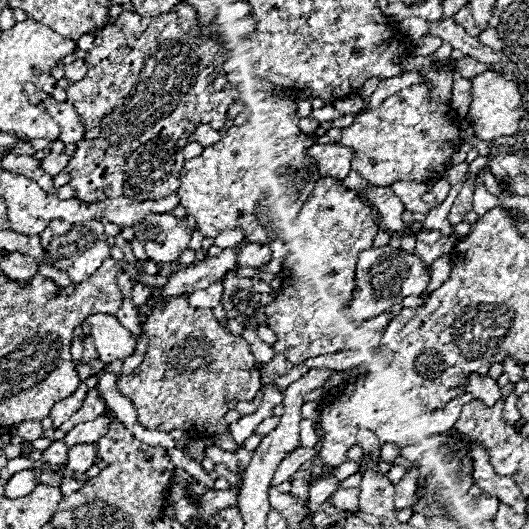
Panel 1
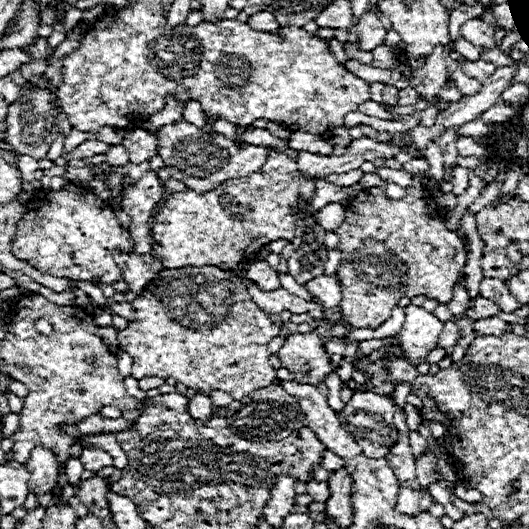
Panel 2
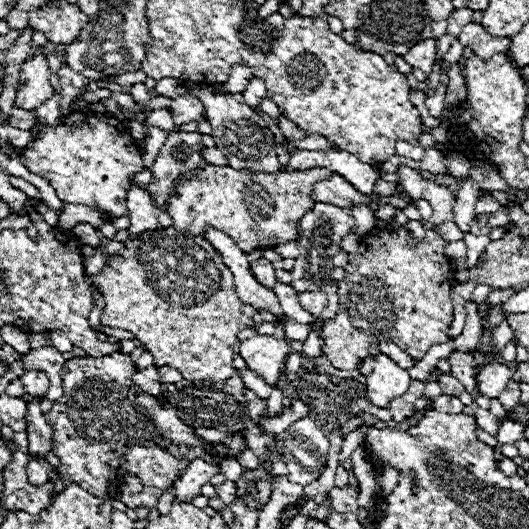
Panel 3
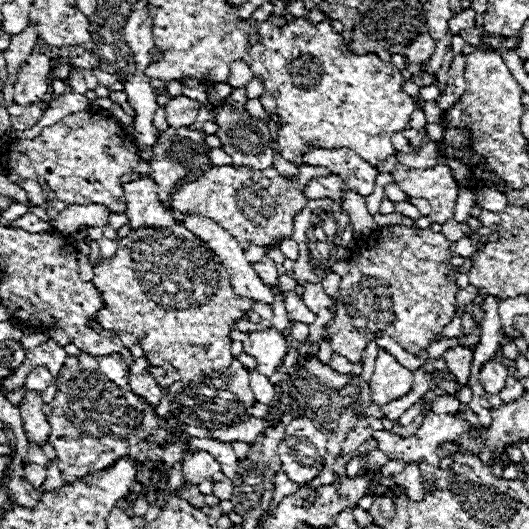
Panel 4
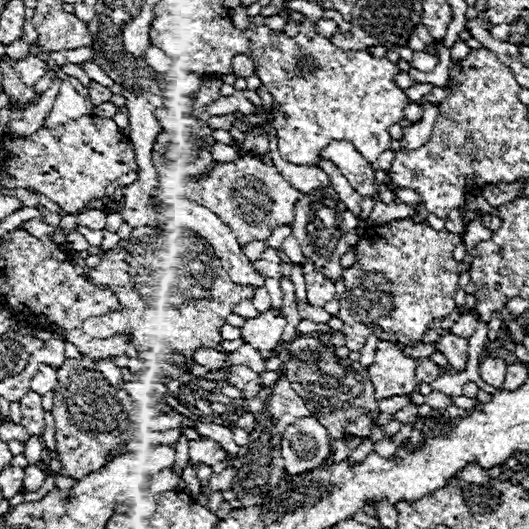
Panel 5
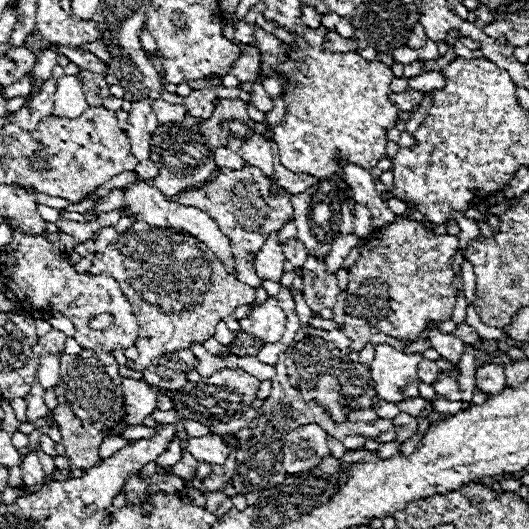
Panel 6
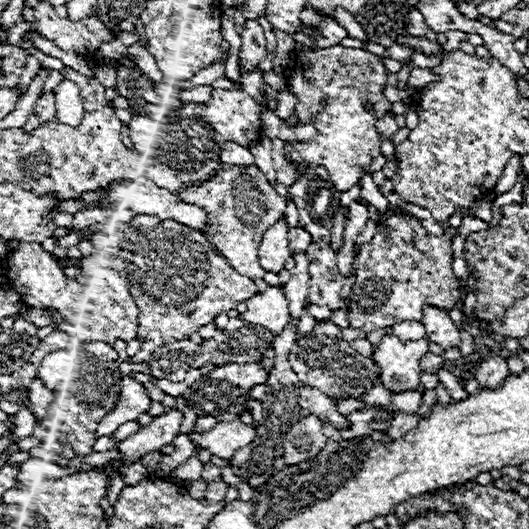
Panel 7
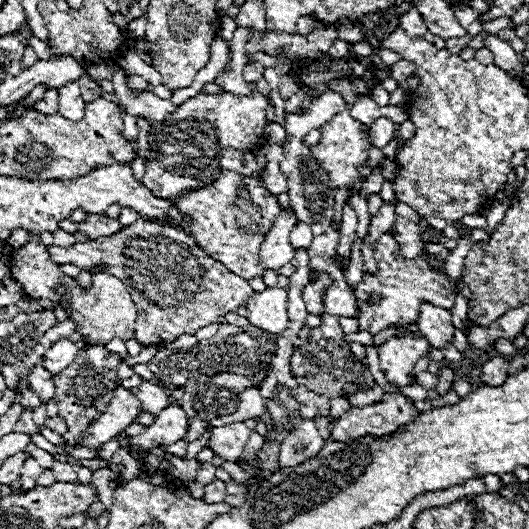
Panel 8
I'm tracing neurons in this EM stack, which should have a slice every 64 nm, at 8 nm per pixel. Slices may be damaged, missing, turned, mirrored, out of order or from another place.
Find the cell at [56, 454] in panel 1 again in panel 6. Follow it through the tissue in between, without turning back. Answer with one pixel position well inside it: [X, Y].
[519, 373]

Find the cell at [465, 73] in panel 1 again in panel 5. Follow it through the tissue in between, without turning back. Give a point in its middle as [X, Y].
[25, 123]

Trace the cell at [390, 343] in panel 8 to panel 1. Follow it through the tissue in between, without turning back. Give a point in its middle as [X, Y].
[113, 342]

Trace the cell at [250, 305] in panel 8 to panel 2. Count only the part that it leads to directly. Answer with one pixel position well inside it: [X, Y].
[305, 354]

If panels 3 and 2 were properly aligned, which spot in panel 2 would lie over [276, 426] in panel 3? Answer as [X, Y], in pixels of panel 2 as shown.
[335, 410]

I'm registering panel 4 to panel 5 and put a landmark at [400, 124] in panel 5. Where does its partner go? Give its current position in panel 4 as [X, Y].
[400, 129]

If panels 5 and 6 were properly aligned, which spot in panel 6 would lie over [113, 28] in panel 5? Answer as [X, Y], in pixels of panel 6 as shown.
[113, 23]

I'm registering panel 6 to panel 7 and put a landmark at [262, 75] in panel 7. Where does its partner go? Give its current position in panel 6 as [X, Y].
[261, 80]

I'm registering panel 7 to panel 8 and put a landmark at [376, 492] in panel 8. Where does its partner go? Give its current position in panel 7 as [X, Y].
[377, 487]

